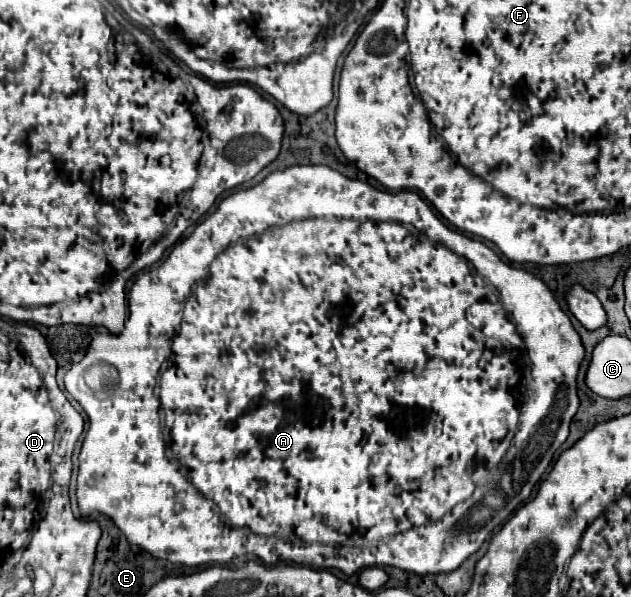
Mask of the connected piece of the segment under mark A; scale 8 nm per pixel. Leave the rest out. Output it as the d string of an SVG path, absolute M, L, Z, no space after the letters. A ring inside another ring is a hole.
M325 165L287 167L285 171L271 173L247 191L225 197L213 215L199 223L183 241L175 243L161 265L143 273L133 283L125 329L119 335L101 329L93 337L87 355L67 371L65 389L79 401L89 417L89 431L85 433L79 453L79 509L83 515L95 511L109 515L129 543L139 545L159 559L189 567L243 563L247 557L255 557L267 565L309 565L317 569L339 569L345 575L359 573L373 565L391 565L417 575L455 571L523 501L531 497L553 453L569 437L571 419L579 409L577 371L583 355L585 351L577 331L543 281L527 271L509 267L485 243L453 229L447 231L447 225L415 191L385 193ZM165 359L167 369L161 373L157 397L157 375ZM99 363L117 369L119 389L103 389L103 393L99 393L83 381L83 373ZM159 399L163 405L167 447L187 479L167 457L159 419Z

